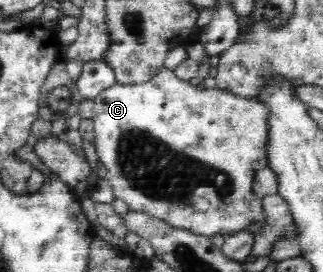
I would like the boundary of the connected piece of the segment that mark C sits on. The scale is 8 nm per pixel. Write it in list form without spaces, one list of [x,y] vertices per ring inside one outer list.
[[[161,65],[156,73],[145,82],[140,83],[115,83],[113,86],[103,90],[94,99],[92,118],[94,122],[93,148],[101,162],[107,168],[106,179],[111,183],[113,192],[117,198],[124,200],[131,212],[140,212],[161,219],[175,228],[191,230],[196,234],[212,238],[215,234],[221,236],[237,234],[247,231],[250,224],[262,221],[262,197],[252,191],[252,182],[258,170],[268,166],[266,155],[266,106],[261,104],[256,97],[253,99],[241,98],[220,88],[197,88],[180,79],[174,70],[169,70]]]

